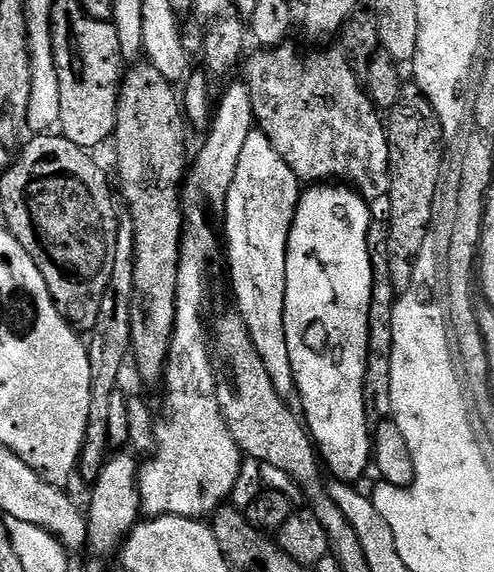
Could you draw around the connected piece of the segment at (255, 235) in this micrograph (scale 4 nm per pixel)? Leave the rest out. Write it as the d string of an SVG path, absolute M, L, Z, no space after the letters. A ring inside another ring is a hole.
M252 129L239 156L228 201L223 209L225 226L233 231L233 257L229 260L229 270L233 273L235 306L245 322L249 319L249 310L253 310L253 306L245 302L245 298L249 298L249 286L253 286L253 290L257 290L257 286L269 286L269 290L273 290L273 286L277 286L277 290L285 289L289 233L302 193L301 179L291 172L291 168L287 168L283 156L275 152L271 140L267 140L263 131ZM245 274L253 274L253 278L245 278Z

